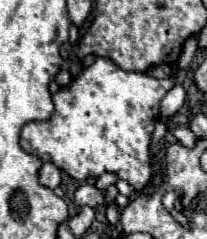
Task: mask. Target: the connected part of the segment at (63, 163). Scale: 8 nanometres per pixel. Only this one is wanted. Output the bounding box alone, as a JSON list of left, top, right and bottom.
[21,58,175,190]

